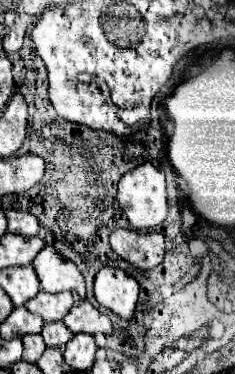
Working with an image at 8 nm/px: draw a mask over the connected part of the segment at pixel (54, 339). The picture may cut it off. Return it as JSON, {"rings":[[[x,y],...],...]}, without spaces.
{"rings":[[[54,321],[54,323],[44,323],[40,335],[46,347],[64,347],[72,339],[74,333],[68,331],[68,327],[64,327],[62,321]]]}

